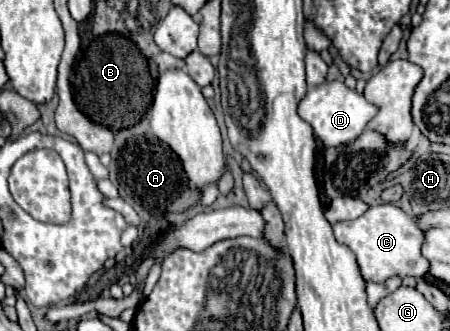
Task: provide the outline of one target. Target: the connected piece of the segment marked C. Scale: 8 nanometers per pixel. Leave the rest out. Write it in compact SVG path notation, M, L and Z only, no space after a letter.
M396 205L370 207L362 217L334 225L334 237L356 255L364 281L384 283L390 277L424 277L430 271L430 263L420 253L424 231L418 225L418 217L404 213Z

